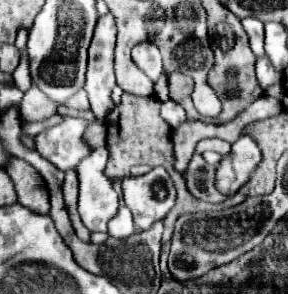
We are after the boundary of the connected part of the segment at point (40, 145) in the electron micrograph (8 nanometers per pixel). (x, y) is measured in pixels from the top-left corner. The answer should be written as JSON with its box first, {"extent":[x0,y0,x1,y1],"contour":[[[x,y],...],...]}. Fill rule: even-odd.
{"extent":[34,114,90,172],"contour":[[[64,114],[62,122],[52,128],[46,128],[34,138],[34,148],[58,170],[68,172],[90,152],[88,148],[84,148],[82,142],[86,124],[88,122],[84,118]]]}

